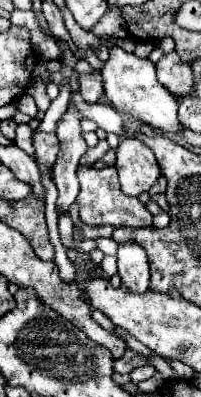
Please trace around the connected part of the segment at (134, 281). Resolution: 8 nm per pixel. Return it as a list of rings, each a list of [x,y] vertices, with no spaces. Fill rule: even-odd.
[[[121,243],[117,259],[121,285],[131,293],[149,291],[149,263],[145,251],[135,243]]]

